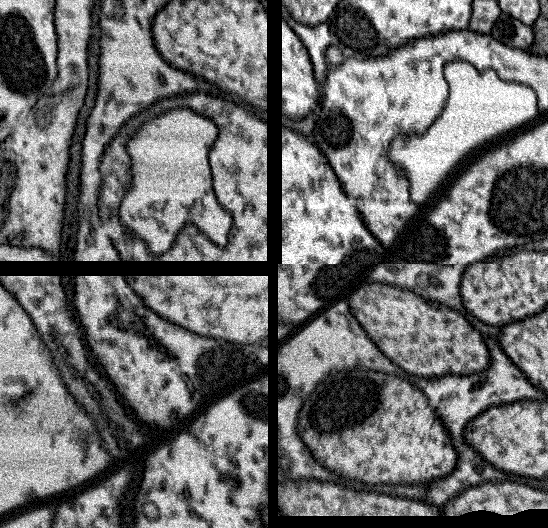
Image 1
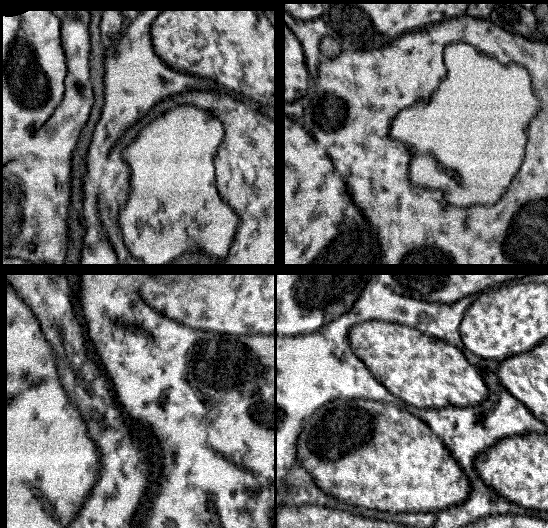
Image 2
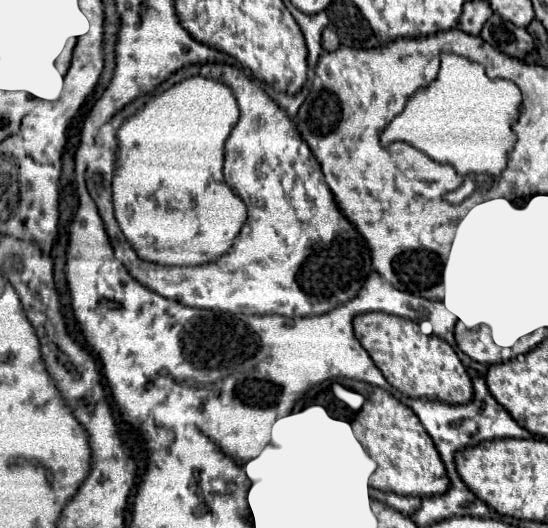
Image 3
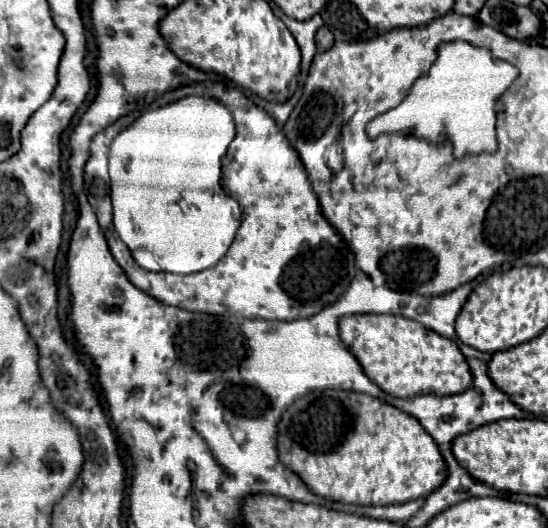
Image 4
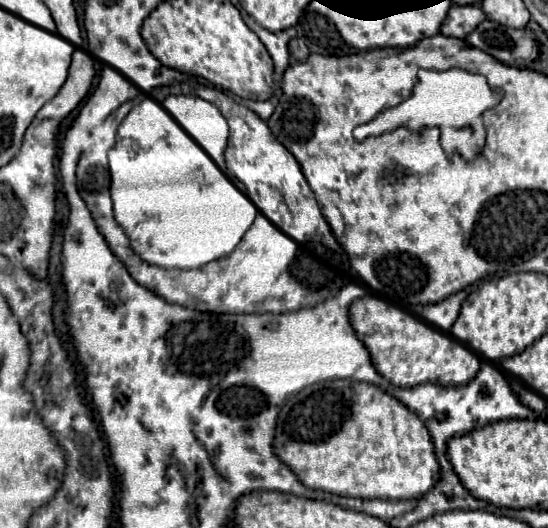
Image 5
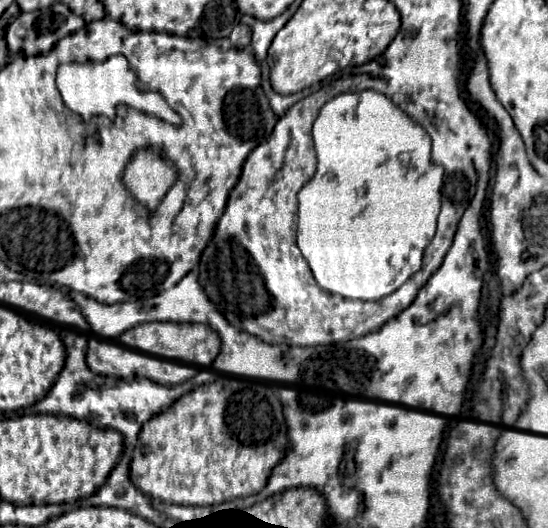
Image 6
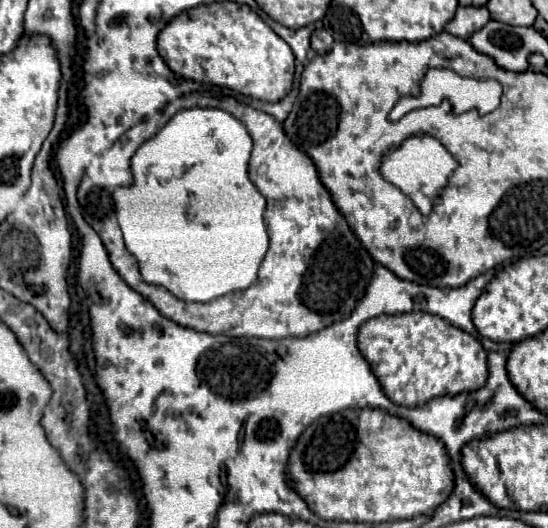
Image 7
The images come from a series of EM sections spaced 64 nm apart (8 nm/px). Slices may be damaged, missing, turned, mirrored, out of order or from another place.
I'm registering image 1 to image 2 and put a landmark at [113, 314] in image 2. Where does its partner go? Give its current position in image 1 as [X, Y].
[109, 321]

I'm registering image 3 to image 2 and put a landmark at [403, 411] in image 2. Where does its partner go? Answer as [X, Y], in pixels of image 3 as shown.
[401, 398]

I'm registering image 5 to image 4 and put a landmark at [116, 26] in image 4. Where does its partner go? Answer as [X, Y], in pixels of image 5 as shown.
[108, 33]

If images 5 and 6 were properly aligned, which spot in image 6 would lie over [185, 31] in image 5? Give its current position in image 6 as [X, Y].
[355, 23]

